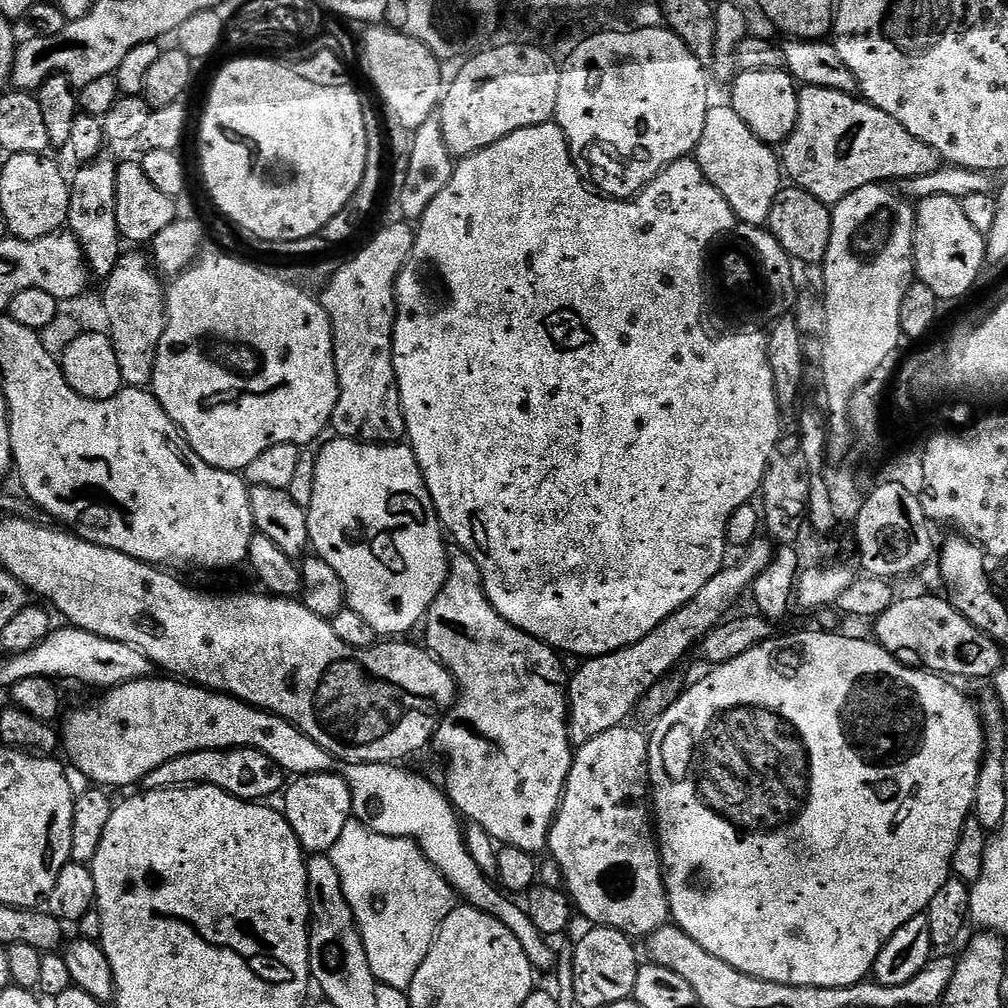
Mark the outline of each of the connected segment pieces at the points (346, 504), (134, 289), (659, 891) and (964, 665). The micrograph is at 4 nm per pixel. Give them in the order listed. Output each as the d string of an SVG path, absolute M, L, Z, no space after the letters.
M332 438L316 457L313 502L307 514L311 551L334 566L334 574L342 578L347 607L362 614L374 626L377 637L403 637L403 632L427 617L428 607L438 598L448 577L450 548L444 545L446 532L440 515L407 443L362 444L358 440Z
M128 251L121 255L112 273L103 281L104 316L108 319L106 332L112 338L114 354L118 354L118 366L125 385L129 388L148 388L152 383L158 342L162 342L168 321L166 288L163 283L160 285L161 277L154 271L153 261L140 253L143 251Z
M623 724L614 727L612 730L606 730L605 734L600 734L590 742L586 742L577 747L573 755L571 772L567 778L567 786L564 789L564 797L560 803L560 809L557 812L556 820L552 824L549 832L548 850L553 860L564 860L560 867L561 879L569 897L574 898L574 904L577 909L584 911L584 916L596 926L605 928L616 928L619 932L624 932L627 936L633 938L651 937L652 933L669 923L670 913L668 911L668 892L664 888L664 870L660 862L660 850L658 840L655 835L654 822L650 811L649 800L649 737L630 727L630 724Z
M940 594L924 595L928 596L908 596L905 600L893 599L892 605L882 615L875 617L875 643L893 654L913 652L921 660L917 661L927 671L937 673L945 678L965 676L968 680L984 680L987 676L988 679L995 677L996 673L1006 664L1005 653L1001 648L989 636L982 634L982 630L978 630L966 618L962 618L962 614L954 607L951 599L944 597L943 600L942 597L936 596Z

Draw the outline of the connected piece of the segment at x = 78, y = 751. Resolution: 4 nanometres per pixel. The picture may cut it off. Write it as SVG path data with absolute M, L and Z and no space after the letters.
M176 678L156 679L135 680L107 689L98 704L69 714L68 721L64 724L64 732L62 728L62 748L63 751L68 751L73 766L86 779L92 780L88 782L108 790L128 788L131 784L139 785L146 778L146 774L158 770L158 766L165 762L182 758L182 754L206 750L219 752L229 748L253 748L264 752L284 773L293 777L333 771L332 755L289 720L275 716L272 712L265 712L263 708L253 708L235 696L213 692L191 682L181 682Z

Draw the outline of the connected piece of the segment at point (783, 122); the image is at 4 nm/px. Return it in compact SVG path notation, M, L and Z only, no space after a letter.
M780 68L770 70L750 70L739 73L732 84L732 100L730 106L754 130L754 134L762 143L769 146L783 145L788 135L798 122L798 85L787 71Z

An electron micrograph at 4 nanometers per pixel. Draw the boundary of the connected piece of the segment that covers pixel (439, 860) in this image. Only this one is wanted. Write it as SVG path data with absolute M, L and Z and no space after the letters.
M348 764L342 775L350 786L352 815L365 824L371 832L394 838L415 840L422 854L448 879L448 885L455 889L459 899L469 908L477 908L502 922L518 938L526 950L526 958L537 973L551 973L558 963L558 952L540 933L538 926L530 922L527 911L515 904L511 895L505 894L484 871L470 858L464 841L461 817L451 800L440 792L424 776L407 772L404 766L390 764Z

